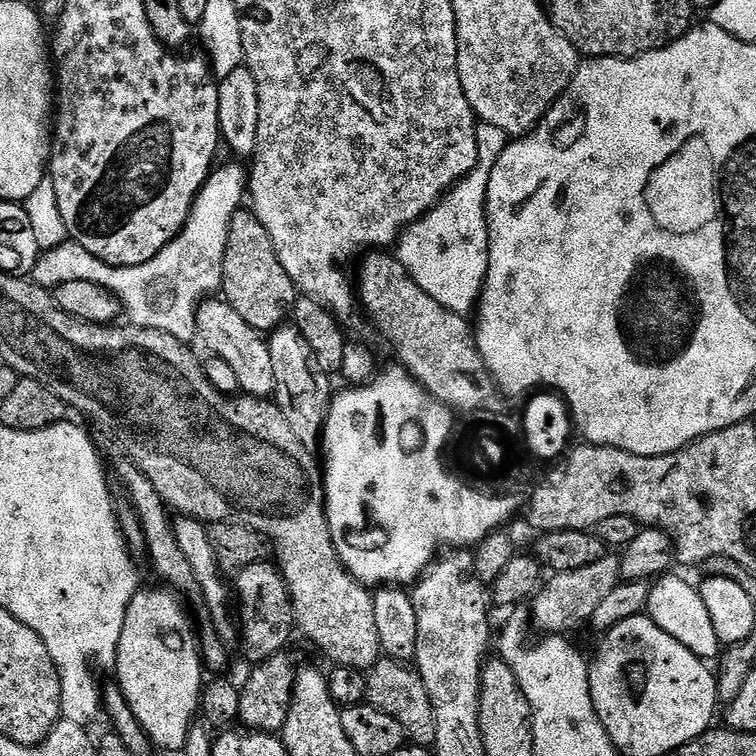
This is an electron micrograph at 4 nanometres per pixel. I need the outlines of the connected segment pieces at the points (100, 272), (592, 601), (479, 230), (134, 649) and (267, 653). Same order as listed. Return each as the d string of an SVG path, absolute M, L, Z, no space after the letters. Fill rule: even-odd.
M228 164L225 168L217 167L209 176L202 190L196 195L196 201L188 215L184 228L162 249L150 262L142 266L115 268L90 254L75 242L67 242L48 251L41 251L30 273L32 283L49 290L55 290L60 284L68 282L92 282L98 287L104 287L120 301L123 311L137 328L162 330L174 338L185 342L197 339L196 315L203 300L221 291L224 283L224 259L226 258L226 238L232 215L242 208L246 200L246 185L250 179L249 173L240 164Z
M605 554L598 562L590 562L590 566L582 566L578 570L566 570L565 572L557 572L549 575L541 583L538 591L535 593L534 599L531 601L530 620L533 625L536 624L541 628L544 634L564 634L567 628L572 628L575 624L591 621L595 607L597 607L607 596L610 590L614 590L616 584L621 583L620 576L620 556L614 554Z
M481 123L476 129L478 138L478 162L470 175L459 180L455 186L441 199L436 207L404 229L398 241L398 259L406 266L406 270L434 298L434 302L442 302L446 310L462 317L475 309L480 303L480 293L484 291L484 279L488 273L488 176L494 170L502 150L508 147L510 137L494 126Z
M156 586L156 587L160 588L141 587L139 590L137 590L137 592L134 594L134 598L130 602L130 606L126 610L126 622L122 622L122 638L118 642L118 654L116 655L116 667L114 669L114 675L116 676L114 676L114 680L115 683L119 684L120 689L122 690L122 694L126 694L126 702L130 702L130 710L134 710L134 715L138 717L138 722L142 722L142 730L146 730L146 734L148 735L148 737L151 738L153 745L155 745L157 749L165 748L165 750L168 752L179 753L181 749L183 749L184 743L186 742L186 738L188 737L188 732L194 727L195 720L192 719L194 718L197 719L200 710L200 693L203 692L204 685L206 683L206 669L204 667L203 660L200 659L200 641L198 639L197 633L194 631L194 624L192 628L192 620L190 617L188 617L188 612L186 609L184 609L183 602L180 601L183 599L181 599L181 597L177 595L177 593L173 592L172 589L167 586Z
M263 560L248 566L242 570L242 574L234 578L240 604L240 622L242 624L242 644L244 654L252 664L269 660L270 657L281 655L291 636L295 633L295 616L293 614L292 599L289 596L289 588L285 584L284 576L281 575L279 567L270 560Z

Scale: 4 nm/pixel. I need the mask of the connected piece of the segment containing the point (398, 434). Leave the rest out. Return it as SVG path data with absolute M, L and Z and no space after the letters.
M400 366L395 367L389 372L383 373L381 371L368 384L345 387L345 392L337 391L332 397L332 403L328 406L328 417L324 423L324 435L322 437L324 501L328 507L330 534L334 538L334 546L338 550L340 560L348 567L348 573L365 586L415 585L416 581L428 569L429 564L437 559L438 553L441 551L441 549L439 550L440 544L449 544L447 547L452 550L471 549L496 529L503 529L507 525L506 522L509 523L513 519L512 500L484 500L484 496L476 496L476 492L464 492L464 488L460 488L460 484L452 484L452 488L448 488L448 480L444 480L444 476L440 476L440 464L436 464L436 455L440 449L440 440L446 438L451 412L434 399L414 379L411 372Z

